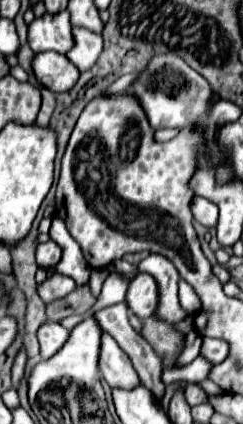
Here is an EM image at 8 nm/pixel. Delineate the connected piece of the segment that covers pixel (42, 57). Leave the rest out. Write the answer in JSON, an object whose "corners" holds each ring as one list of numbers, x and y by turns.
{"corners":[[57,52,37,54,33,60,33,70,39,84,51,92,69,92,79,78,77,66,73,66,67,56]]}

